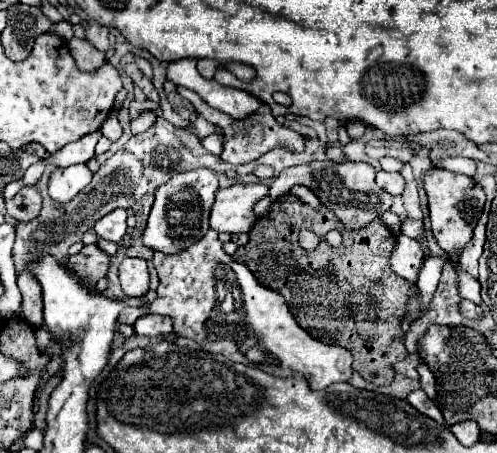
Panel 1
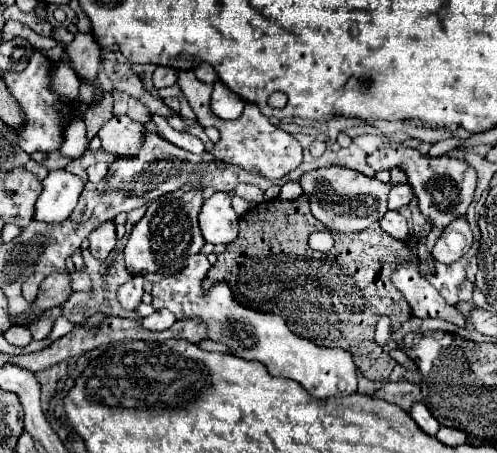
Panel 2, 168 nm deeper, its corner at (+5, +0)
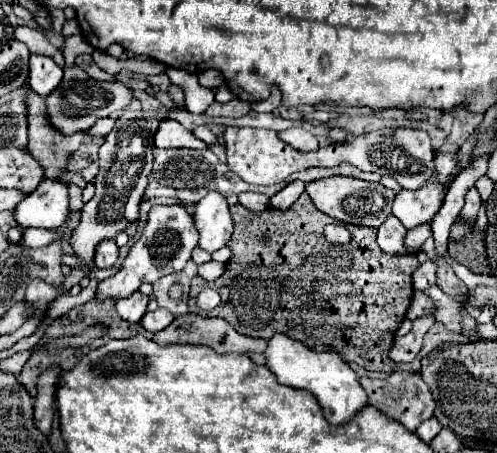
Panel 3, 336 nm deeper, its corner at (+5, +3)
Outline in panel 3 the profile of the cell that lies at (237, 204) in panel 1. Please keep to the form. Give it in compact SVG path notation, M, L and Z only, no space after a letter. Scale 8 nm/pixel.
M215 191L195 205L195 225L199 231L199 247L213 253L227 245L233 235L233 219L223 195Z

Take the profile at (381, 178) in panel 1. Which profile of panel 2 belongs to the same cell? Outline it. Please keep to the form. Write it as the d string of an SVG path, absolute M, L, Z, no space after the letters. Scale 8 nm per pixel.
M399 184L389 192L389 210L401 210L413 200L413 190L407 184Z

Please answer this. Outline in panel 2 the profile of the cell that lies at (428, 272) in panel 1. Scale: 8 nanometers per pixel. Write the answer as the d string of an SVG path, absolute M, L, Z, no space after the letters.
M465 216L455 218L437 240L431 254L437 262L457 262L467 254L473 244L473 232Z

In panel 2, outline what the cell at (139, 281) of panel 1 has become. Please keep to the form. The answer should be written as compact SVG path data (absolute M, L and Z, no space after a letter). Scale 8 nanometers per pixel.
M133 276L131 280L127 280L119 290L117 290L117 300L125 310L137 310L137 306L141 304L141 296L143 296L143 278L141 276Z

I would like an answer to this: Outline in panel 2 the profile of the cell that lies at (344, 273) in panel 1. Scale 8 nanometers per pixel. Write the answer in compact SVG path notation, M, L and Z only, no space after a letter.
M301 194L297 200L267 200L251 210L247 210L239 218L239 236L235 242L231 242L223 254L219 254L215 266L205 276L205 290L213 282L227 282L231 286L233 296L245 304L247 308L253 308L257 312L269 312L281 316L291 332L297 336L315 342L317 346L327 348L345 348L351 352L353 362L357 370L373 380L373 382L387 382L391 370L395 368L395 360L389 356L397 344L389 340L385 346L379 346L375 342L375 326L381 316L391 318L391 332L395 332L403 322L411 318L411 308L405 300L405 296L393 286L391 274L397 270L399 264L411 258L411 252L405 242L391 238L385 234L377 224L369 226L363 232L355 234L339 234L331 232L335 246L329 252L315 252L309 248L307 238L311 232L325 232L327 228L311 214L309 210L309 196Z

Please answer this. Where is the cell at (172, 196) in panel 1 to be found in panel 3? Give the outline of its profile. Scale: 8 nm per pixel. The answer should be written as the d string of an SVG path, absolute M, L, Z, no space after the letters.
M155 205L147 215L147 225L143 229L143 235L129 249L129 255L125 257L121 269L111 279L99 281L97 299L129 297L133 291L139 289L141 283L155 283L163 275L181 271L185 263L191 259L191 251L197 247L197 239L199 235L195 219L183 205Z

